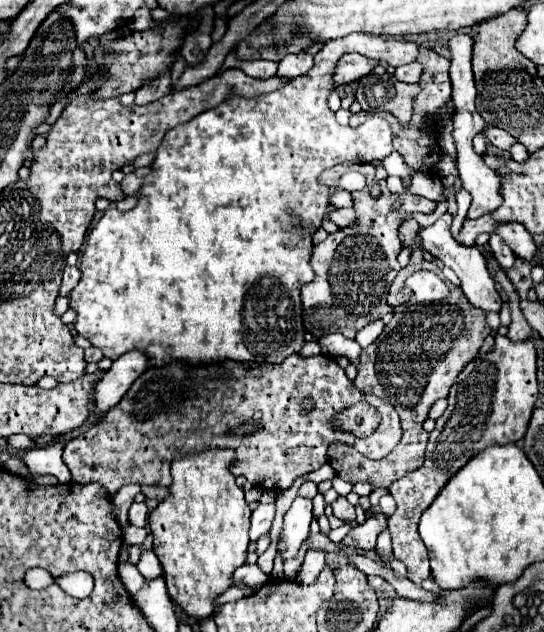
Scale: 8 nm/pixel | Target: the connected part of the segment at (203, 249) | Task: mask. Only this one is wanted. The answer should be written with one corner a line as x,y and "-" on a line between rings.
350,34
342,38
328,40
322,50
314,55
312,76
300,76
298,80
288,82
276,92
260,94
254,98
242,96
228,96
222,104
194,116
190,122
180,124
166,132
156,160
152,164
152,172
144,178
142,196
134,210
120,212
120,210
106,210
104,216
98,220
94,230
88,236
86,250
80,260
82,278
70,292
70,308
76,312
74,328
80,336
90,340
92,346
100,348
102,354
110,360
118,360
122,354
130,350
140,350
146,354
148,368
158,368
162,364
176,362
190,362
190,364
218,364
222,360
236,360
236,362
268,362
268,364
282,364
288,356
298,354
304,346
306,328
302,324
302,300
300,288
314,280
314,270
310,266
312,254
312,234
320,228
324,214
328,214
328,188
318,184
318,176
322,170
332,168
342,162
374,162
384,160
392,154
392,132
386,120
372,116
360,128
340,126
334,118
334,112
328,108
328,94
334,90
332,76
336,70
338,60
345,53
357,52
376,60
384,60
390,66
402,66
414,62
418,58
420,44
406,38
384,38
384,36
370,36
370,34

